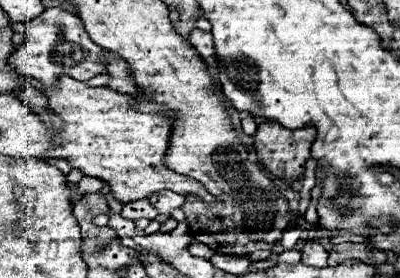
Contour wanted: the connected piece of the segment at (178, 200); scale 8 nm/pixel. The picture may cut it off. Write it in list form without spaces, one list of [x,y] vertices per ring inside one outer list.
[[[161,191],[159,195],[151,195],[149,201],[157,209],[159,215],[171,215],[175,209],[183,207],[185,195],[179,195],[179,193],[173,193],[173,191]]]

